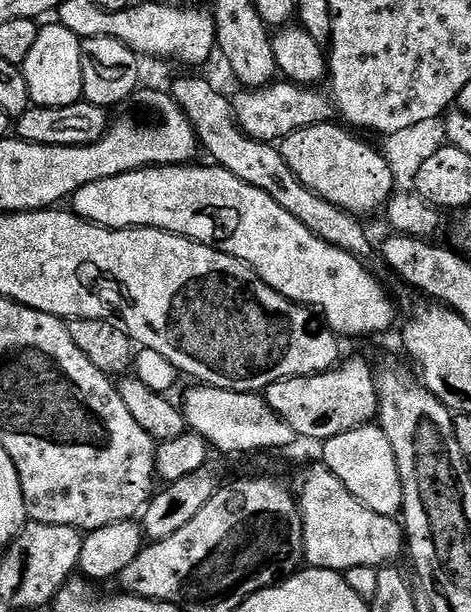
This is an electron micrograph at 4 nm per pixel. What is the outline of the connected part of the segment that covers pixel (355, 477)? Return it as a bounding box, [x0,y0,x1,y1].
[321,426,402,517]

